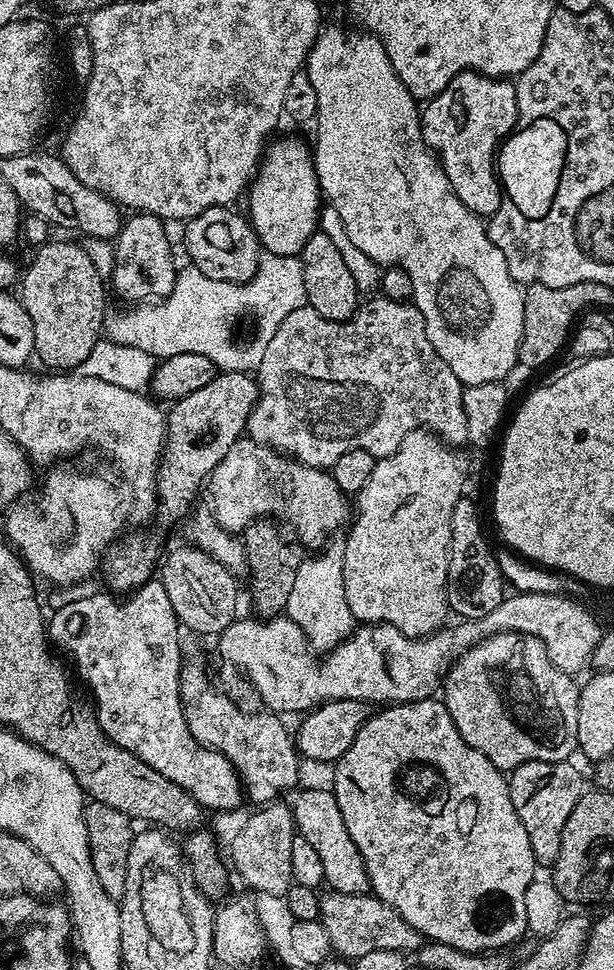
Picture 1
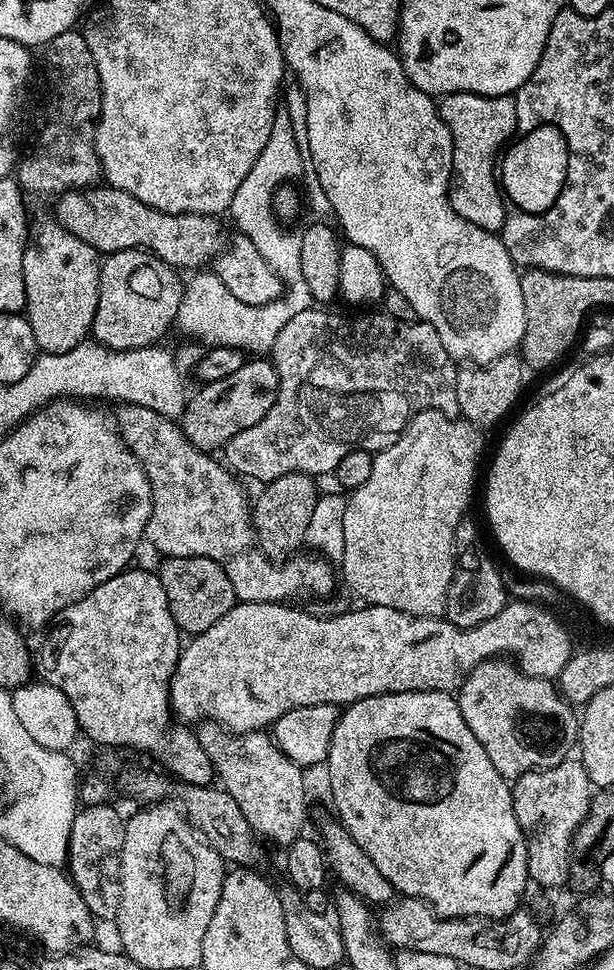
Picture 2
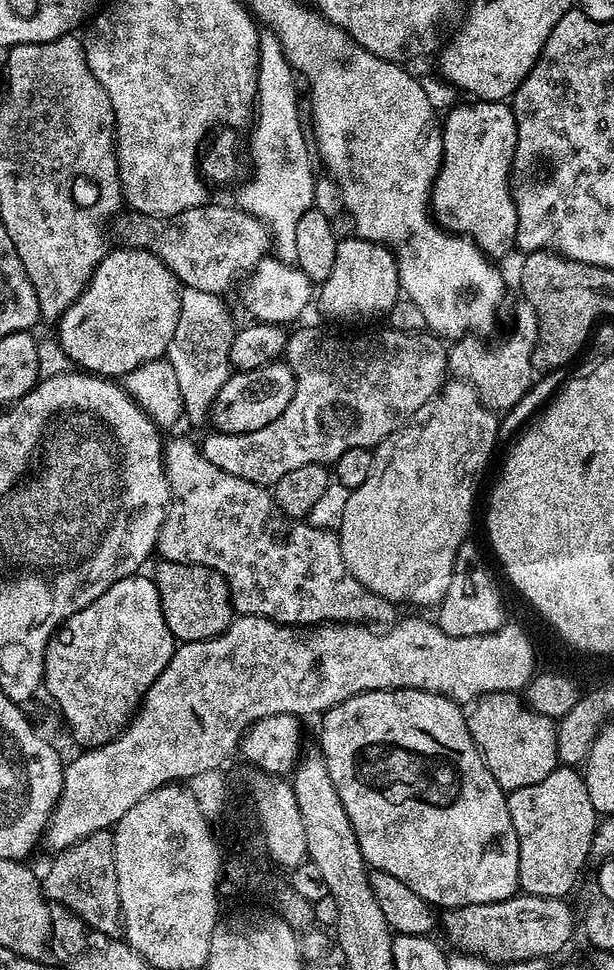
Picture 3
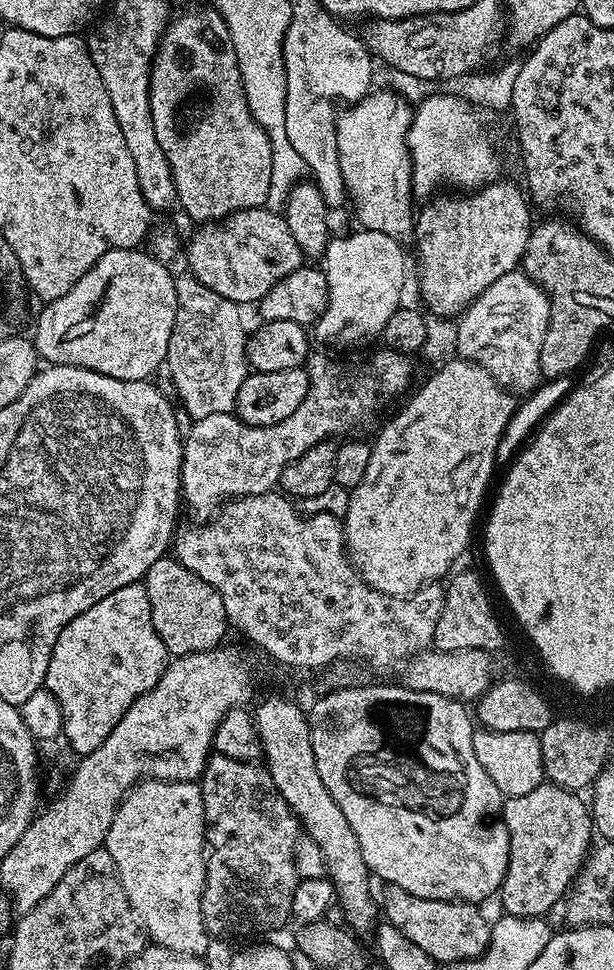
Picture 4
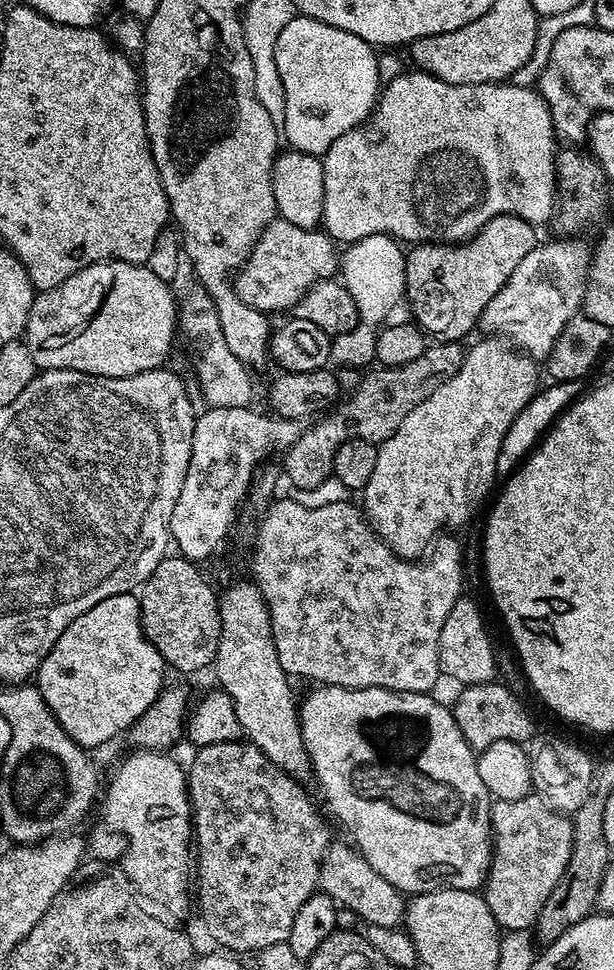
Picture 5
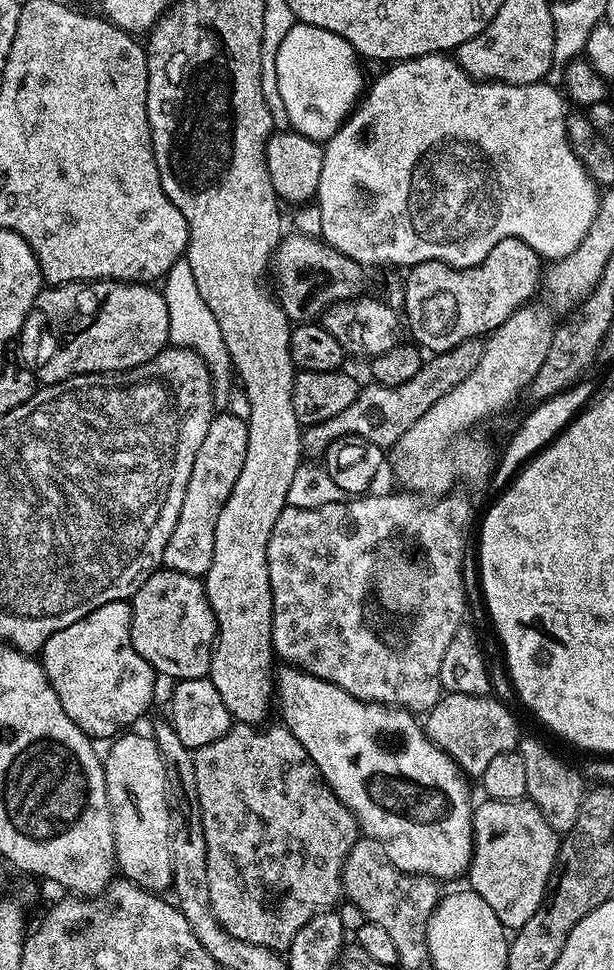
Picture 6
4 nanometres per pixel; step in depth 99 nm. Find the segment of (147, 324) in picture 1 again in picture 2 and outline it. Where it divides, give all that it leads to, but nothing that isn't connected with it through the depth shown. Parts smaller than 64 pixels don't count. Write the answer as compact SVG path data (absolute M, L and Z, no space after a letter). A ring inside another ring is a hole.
M280 232L276 240L276 248L280 253L276 257L273 255L270 263L279 271L280 278L286 285L286 291L280 299L272 304L252 306L246 302L238 302L238 298L234 298L234 294L229 292L211 292L208 288L195 288L194 285L185 283L180 293L175 322L175 327L180 328L181 334L188 336L184 338L191 338L204 346L239 348L248 354L271 353L278 338L278 330L282 330L282 326L286 326L286 322L290 322L294 314L302 314L302 310L313 307L314 304L310 290L306 290L306 282L302 278L299 235L291 236L288 232Z

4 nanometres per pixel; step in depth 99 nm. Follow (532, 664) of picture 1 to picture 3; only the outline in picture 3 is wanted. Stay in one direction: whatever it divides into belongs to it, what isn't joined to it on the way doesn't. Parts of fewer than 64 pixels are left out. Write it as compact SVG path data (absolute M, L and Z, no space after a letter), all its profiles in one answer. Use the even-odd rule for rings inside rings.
M491 692L475 701L473 708L476 709L467 713L468 729L478 746L480 757L486 762L490 774L494 774L494 782L498 782L505 793L542 782L542 778L546 778L546 774L558 766L557 721L529 710L519 695Z

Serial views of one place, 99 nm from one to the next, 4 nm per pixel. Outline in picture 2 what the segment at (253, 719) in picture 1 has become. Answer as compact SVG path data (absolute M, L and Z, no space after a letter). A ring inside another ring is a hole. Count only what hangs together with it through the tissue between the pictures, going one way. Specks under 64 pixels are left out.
M204 722L199 725L200 729L195 729L194 735L197 742L202 746L202 750L212 760L215 775L218 777L219 787L238 802L238 810L246 817L246 822L250 822L253 832L257 837L265 841L273 840L276 844L287 846L301 839L304 828L304 819L308 816L308 800L304 797L304 776L305 769L299 768L290 758L282 754L279 747L267 731L258 732L238 732L231 733L220 727L218 724Z

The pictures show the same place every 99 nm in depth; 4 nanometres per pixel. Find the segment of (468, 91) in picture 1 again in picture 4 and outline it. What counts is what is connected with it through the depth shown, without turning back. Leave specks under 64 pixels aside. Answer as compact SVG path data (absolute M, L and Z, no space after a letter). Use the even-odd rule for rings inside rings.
M504 179L483 185L479 190L473 191L476 192L473 196L429 199L425 203L429 204L421 212L419 209L415 213L414 241L416 240L416 256L420 259L420 296L424 299L423 307L433 317L459 317L460 313L482 294L482 290L490 286L490 282L498 282L502 274L510 274L520 268L520 259L524 256L526 242L534 227L531 212L533 209L525 189Z

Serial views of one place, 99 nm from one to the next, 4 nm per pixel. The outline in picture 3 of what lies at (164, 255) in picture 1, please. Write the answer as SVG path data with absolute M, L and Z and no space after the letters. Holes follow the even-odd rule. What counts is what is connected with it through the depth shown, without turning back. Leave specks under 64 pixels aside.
M123 246L109 251L94 270L84 293L68 307L58 321L60 348L77 369L105 378L122 378L130 370L151 360L159 360L170 346L170 338L178 325L182 285L153 252Z

